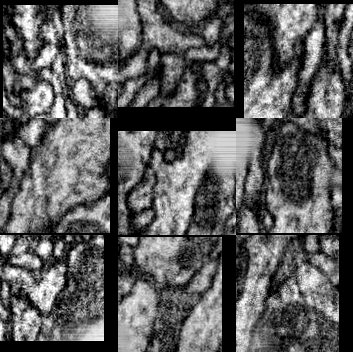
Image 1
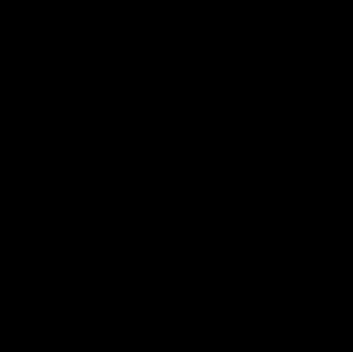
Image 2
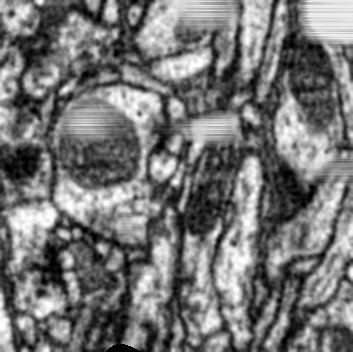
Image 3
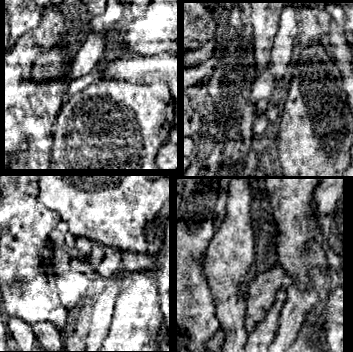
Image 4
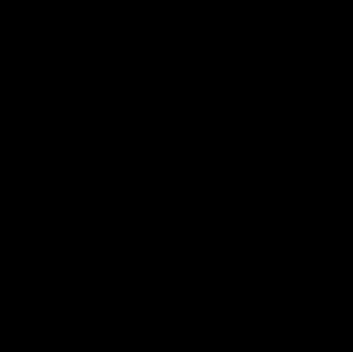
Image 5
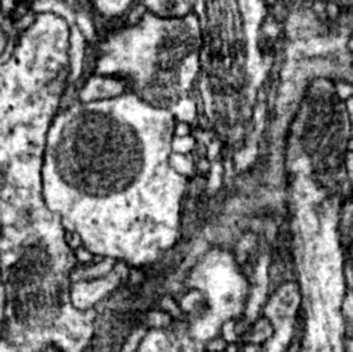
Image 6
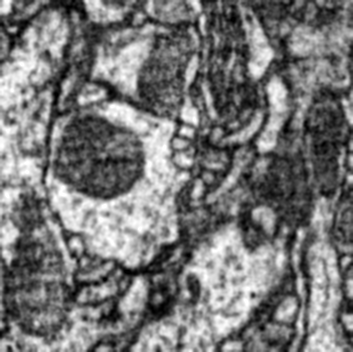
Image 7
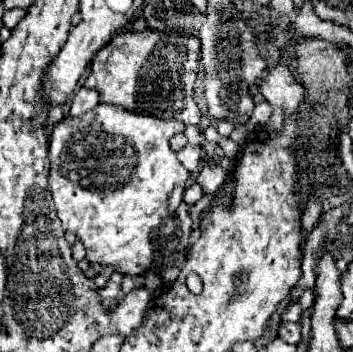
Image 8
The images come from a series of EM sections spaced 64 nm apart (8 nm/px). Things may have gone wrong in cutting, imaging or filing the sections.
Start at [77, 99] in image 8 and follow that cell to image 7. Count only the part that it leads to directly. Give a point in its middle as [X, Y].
[93, 92]

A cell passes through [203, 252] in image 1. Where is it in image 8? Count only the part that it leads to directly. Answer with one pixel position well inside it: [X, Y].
[151, 73]

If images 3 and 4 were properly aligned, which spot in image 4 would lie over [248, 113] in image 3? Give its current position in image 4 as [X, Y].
[255, 116]

